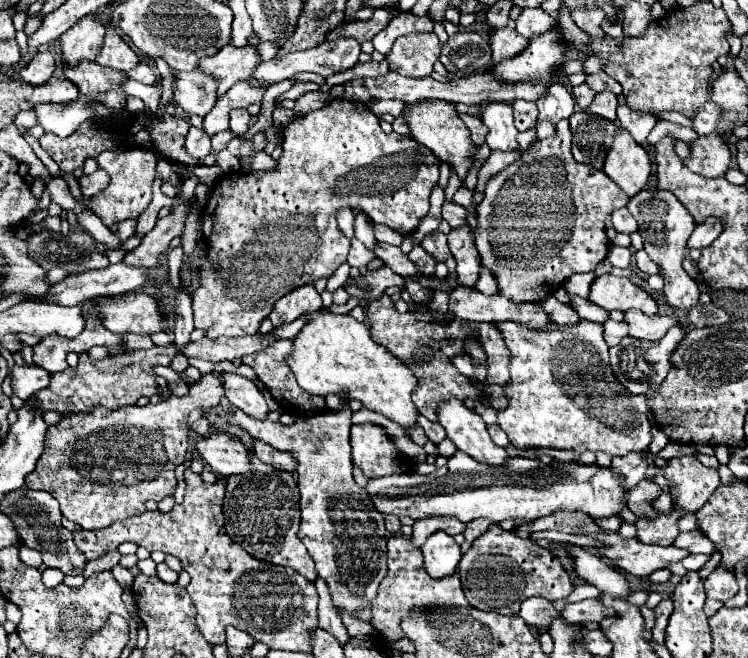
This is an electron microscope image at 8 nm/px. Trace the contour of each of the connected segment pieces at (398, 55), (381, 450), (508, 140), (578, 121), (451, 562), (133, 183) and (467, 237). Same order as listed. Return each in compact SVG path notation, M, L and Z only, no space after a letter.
M412 33L398 37L386 55L390 71L406 77L428 77L440 55L440 41L434 33Z
M362 423L362 425L352 425L352 435L350 435L350 445L352 445L352 463L364 471L366 477L386 477L392 473L410 473L412 471L412 461L404 459L404 453L392 443L384 427L374 425L374 423Z
M486 103L482 111L482 121L488 127L486 143L490 149L512 151L518 147L516 143L516 127L512 107L508 103Z
M578 111L570 117L572 129L572 155L580 163L588 163L594 169L602 169L612 139L618 131L616 123L596 117L588 111Z
M442 531L428 537L428 543L424 543L422 547L422 555L424 569L432 579L444 579L448 575L454 575L462 557L460 545Z
M140 147L130 149L126 153L104 151L96 157L96 163L110 175L110 185L104 191L100 191L98 195L90 197L90 209L102 219L102 223L106 227L126 221L126 219L138 219L140 213L152 201L152 181L154 181L154 173L156 173L154 151L144 151Z
M456 227L448 233L448 247L456 259L456 279L458 285L468 289L476 287L480 277L480 255L474 245L474 237L468 227Z

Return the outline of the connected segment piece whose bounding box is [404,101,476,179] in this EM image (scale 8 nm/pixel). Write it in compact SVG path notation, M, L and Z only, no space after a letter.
M424 101L424 103L412 103L408 105L408 111L404 115L410 123L410 129L412 129L412 137L426 145L428 149L434 151L434 155L440 159L440 161L448 161L450 167L458 173L460 179L466 177L468 169L472 167L474 163L474 143L470 139L470 131L468 127L462 123L462 119L458 117L456 109L452 103L446 103L446 101Z

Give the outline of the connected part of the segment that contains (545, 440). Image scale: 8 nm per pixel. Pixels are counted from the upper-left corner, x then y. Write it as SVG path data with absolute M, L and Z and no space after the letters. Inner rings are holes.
M582 319L578 325L552 325L540 331L518 327L518 323L498 323L506 347L510 349L510 381L504 387L508 399L506 409L498 411L498 425L508 433L508 439L518 449L550 447L570 451L604 451L610 457L622 457L630 451L648 451L652 441L648 407L644 395L632 395L622 387L610 369L608 345L602 337L602 325Z

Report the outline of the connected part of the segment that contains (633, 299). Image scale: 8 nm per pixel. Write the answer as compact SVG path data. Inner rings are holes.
M610 273L596 277L590 289L590 301L606 311L618 309L624 313L628 309L638 309L646 315L658 313L658 303L642 287L626 277L614 277Z

